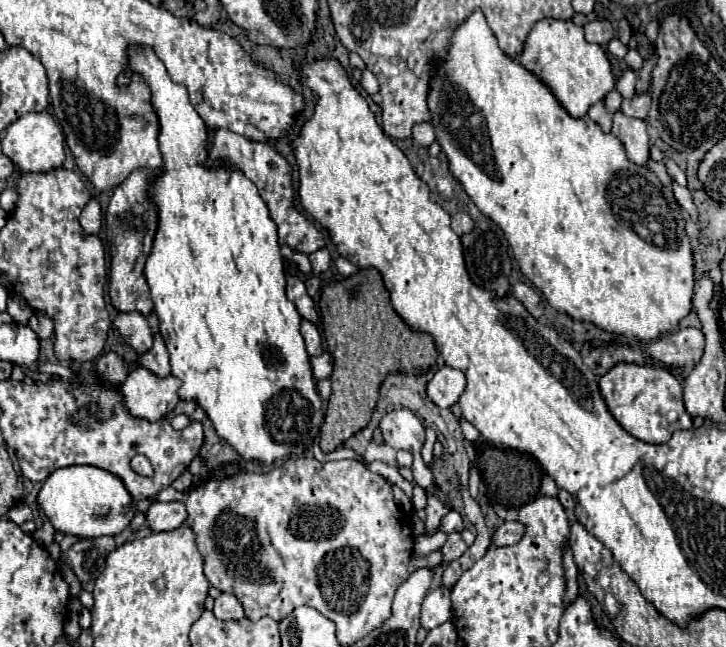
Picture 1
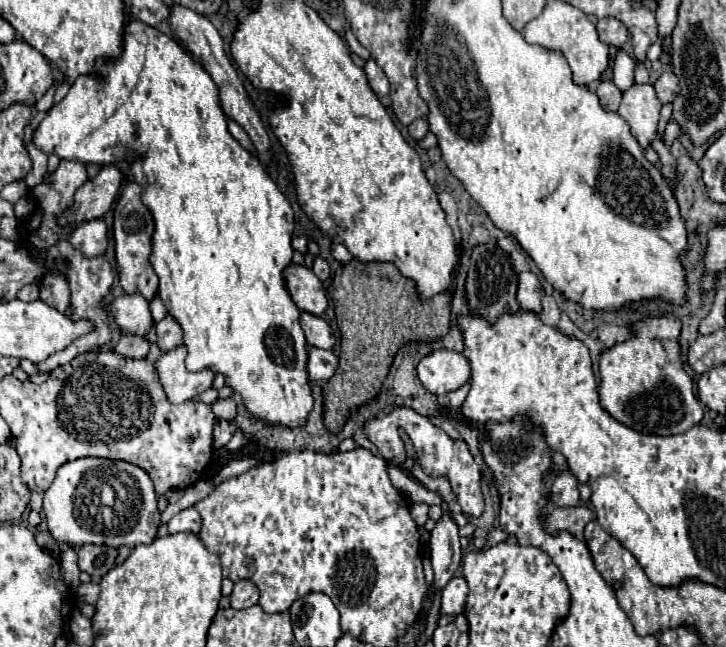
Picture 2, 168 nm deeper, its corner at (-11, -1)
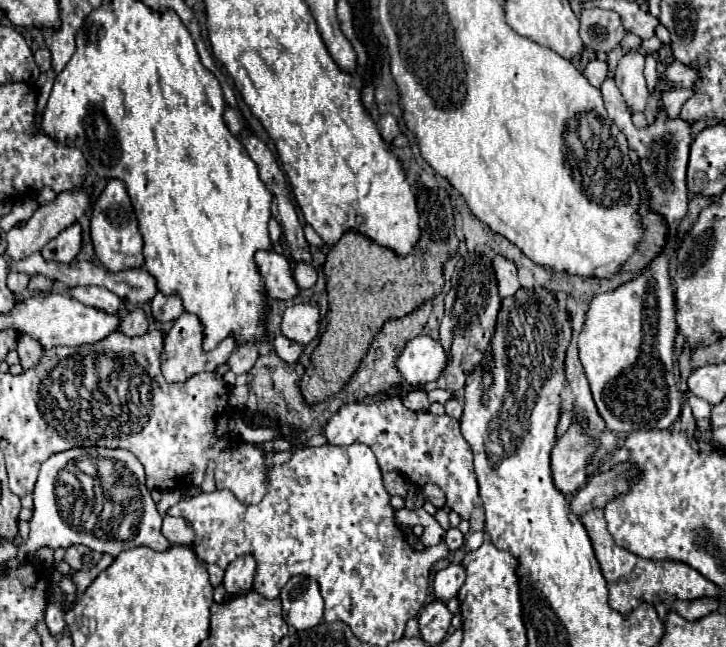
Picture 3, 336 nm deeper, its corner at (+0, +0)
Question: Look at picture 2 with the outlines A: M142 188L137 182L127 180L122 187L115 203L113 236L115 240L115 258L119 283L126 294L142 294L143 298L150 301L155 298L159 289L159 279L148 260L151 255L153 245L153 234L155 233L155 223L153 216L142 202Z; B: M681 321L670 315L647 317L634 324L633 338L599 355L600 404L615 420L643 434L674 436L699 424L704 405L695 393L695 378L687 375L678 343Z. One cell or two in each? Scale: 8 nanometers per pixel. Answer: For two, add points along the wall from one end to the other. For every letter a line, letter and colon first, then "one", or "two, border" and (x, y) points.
A: one
B: one

